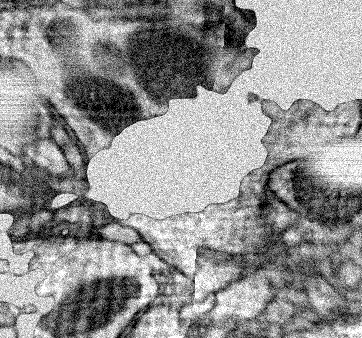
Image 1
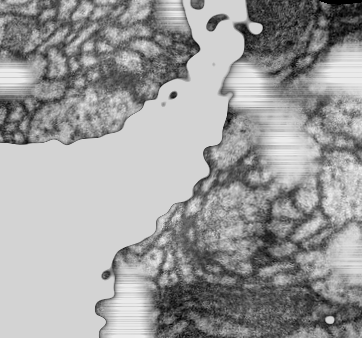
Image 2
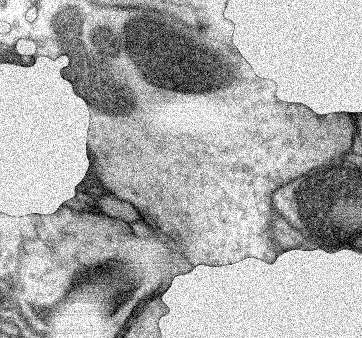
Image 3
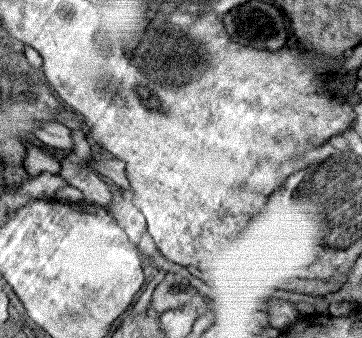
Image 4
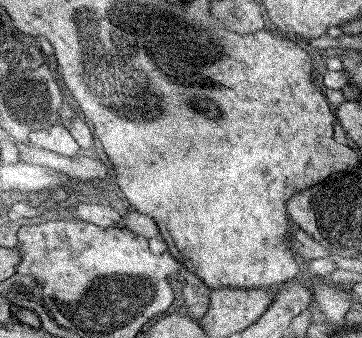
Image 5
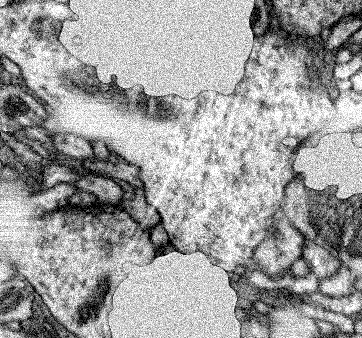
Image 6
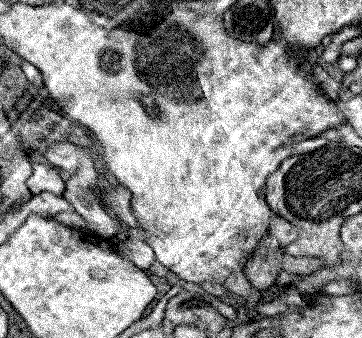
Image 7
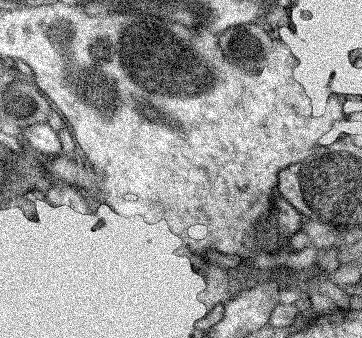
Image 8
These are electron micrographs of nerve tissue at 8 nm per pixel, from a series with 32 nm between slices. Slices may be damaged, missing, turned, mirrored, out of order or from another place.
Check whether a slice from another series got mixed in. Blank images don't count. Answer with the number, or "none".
2

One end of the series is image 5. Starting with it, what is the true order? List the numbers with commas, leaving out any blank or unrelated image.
5, 3, 1, 8, 6, 4, 7

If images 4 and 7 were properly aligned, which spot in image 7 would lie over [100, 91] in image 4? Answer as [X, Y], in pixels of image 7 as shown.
[105, 102]

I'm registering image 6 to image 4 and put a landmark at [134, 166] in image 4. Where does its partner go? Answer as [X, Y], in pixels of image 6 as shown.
[149, 169]

